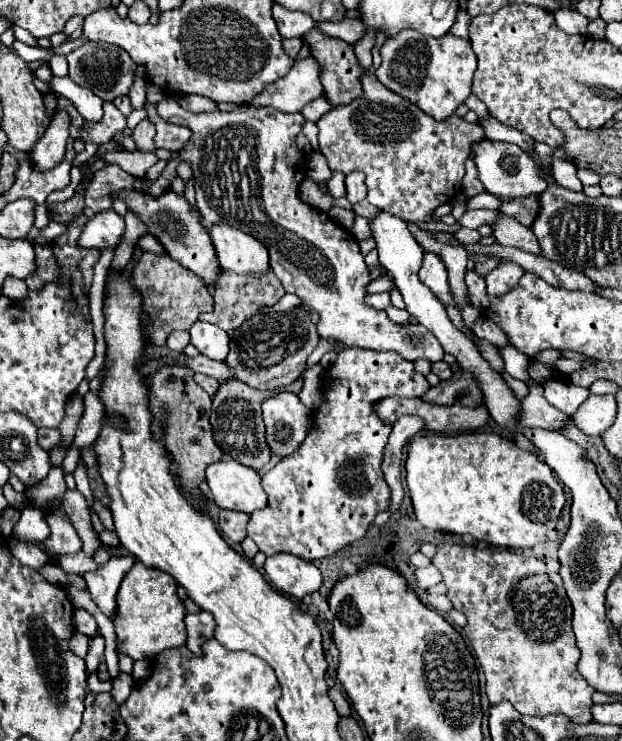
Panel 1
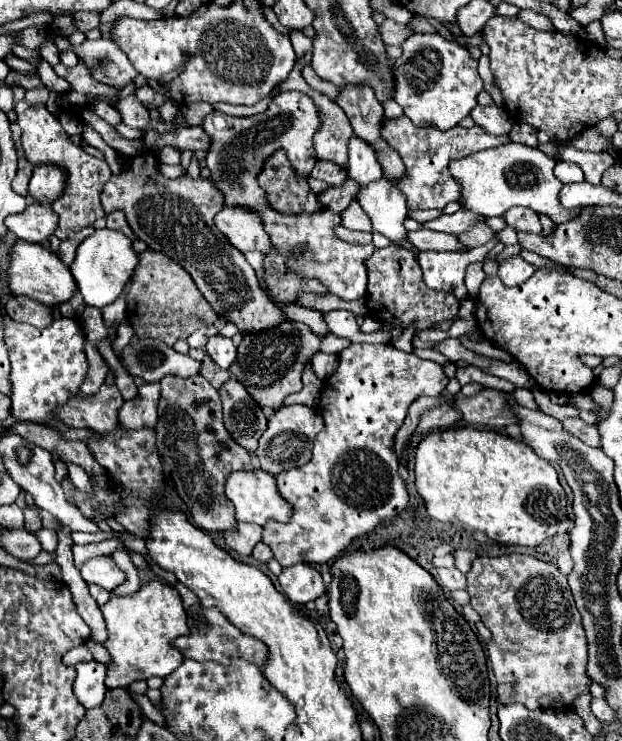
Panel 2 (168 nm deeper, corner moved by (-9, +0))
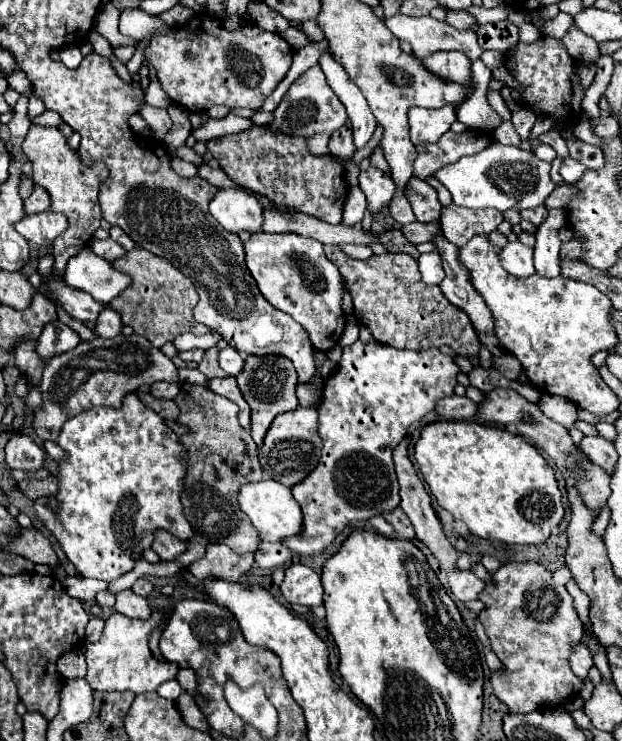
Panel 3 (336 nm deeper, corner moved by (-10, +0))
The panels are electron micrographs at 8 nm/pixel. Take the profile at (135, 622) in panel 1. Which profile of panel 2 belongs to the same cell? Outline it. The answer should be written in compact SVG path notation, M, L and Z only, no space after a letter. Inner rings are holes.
M151 580L147 586L143 586L137 594L133 596L111 596L111 600L101 608L105 624L107 624L107 640L105 640L105 648L111 656L109 664L107 664L107 688L127 688L131 682L135 680L147 680L151 676L159 676L159 678L167 678L171 672L177 670L177 666L183 664L183 656L181 652L177 652L177 648L171 646L171 640L175 640L177 636L185 634L187 628L187 614L185 608L181 604L181 596L173 586L165 586L159 580Z

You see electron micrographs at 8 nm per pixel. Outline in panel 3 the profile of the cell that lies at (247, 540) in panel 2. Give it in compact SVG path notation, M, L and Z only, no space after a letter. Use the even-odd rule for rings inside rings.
M208 544L204 558L192 562L188 570L198 580L208 578L208 576L216 576L224 580L238 580L242 574L250 570L252 564L254 564L252 554L238 556L230 548L226 548L226 544Z

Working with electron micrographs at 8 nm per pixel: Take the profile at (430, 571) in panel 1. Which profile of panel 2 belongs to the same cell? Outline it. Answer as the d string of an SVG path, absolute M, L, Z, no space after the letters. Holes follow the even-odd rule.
M439 568L439 586L445 592L453 592L453 590L465 590L467 588L467 578L463 572L459 572L457 568Z

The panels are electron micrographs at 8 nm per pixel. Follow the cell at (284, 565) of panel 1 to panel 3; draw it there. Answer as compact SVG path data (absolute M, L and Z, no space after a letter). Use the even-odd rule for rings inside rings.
M294 564L286 570L286 578L280 590L290 604L302 604L302 606L322 604L320 576L304 564Z

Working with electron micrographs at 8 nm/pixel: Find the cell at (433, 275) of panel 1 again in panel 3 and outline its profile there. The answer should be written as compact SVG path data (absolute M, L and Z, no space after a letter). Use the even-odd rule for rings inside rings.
M438 252L420 254L420 258L418 258L418 270L420 270L422 282L426 282L426 284L440 284L444 280L442 258L438 256Z

